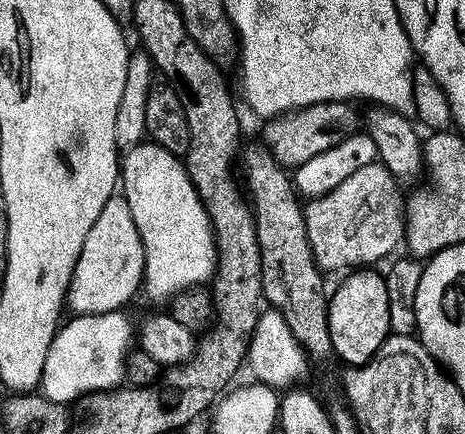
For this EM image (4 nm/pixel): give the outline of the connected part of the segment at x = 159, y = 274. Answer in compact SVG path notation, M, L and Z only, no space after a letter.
M142 141L136 147L124 152L119 163L119 183L131 209L131 215L135 217L139 237L145 246L144 294L147 293L155 302L164 304L181 291L208 284L217 265L213 225L209 222L209 214L206 213L197 190L193 188L189 174L185 172L184 162L157 143Z

